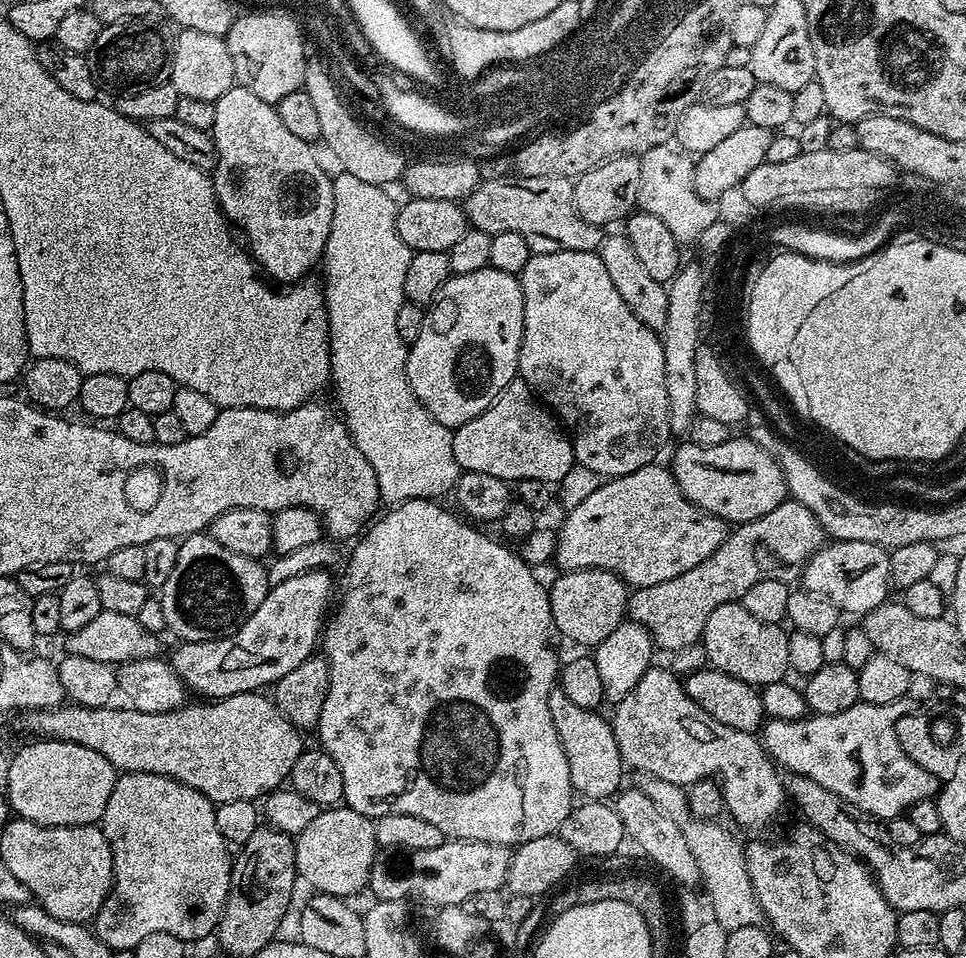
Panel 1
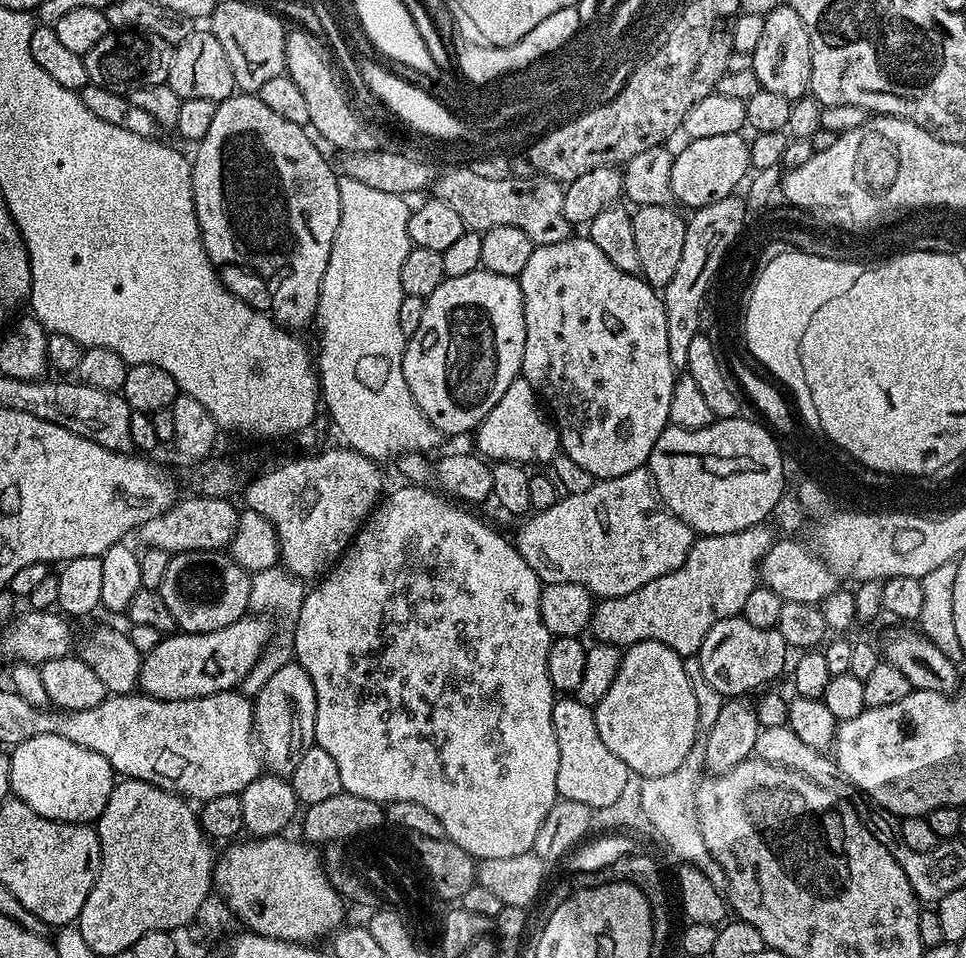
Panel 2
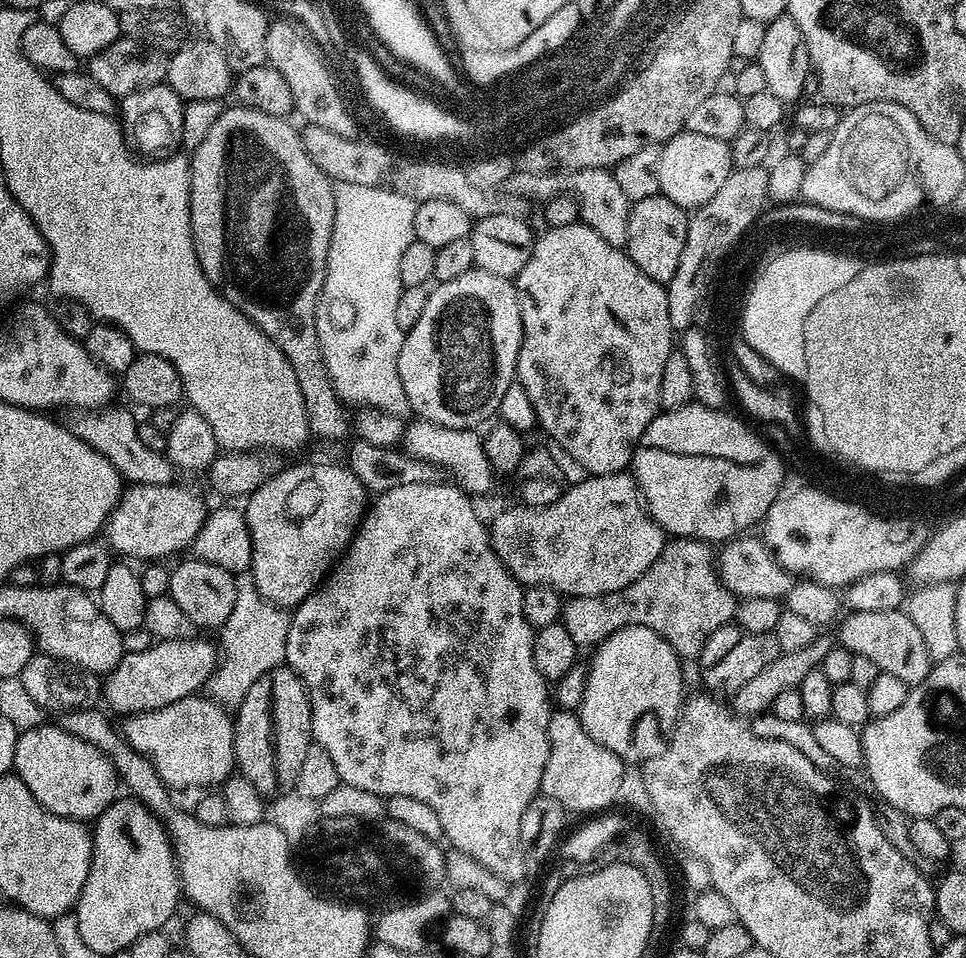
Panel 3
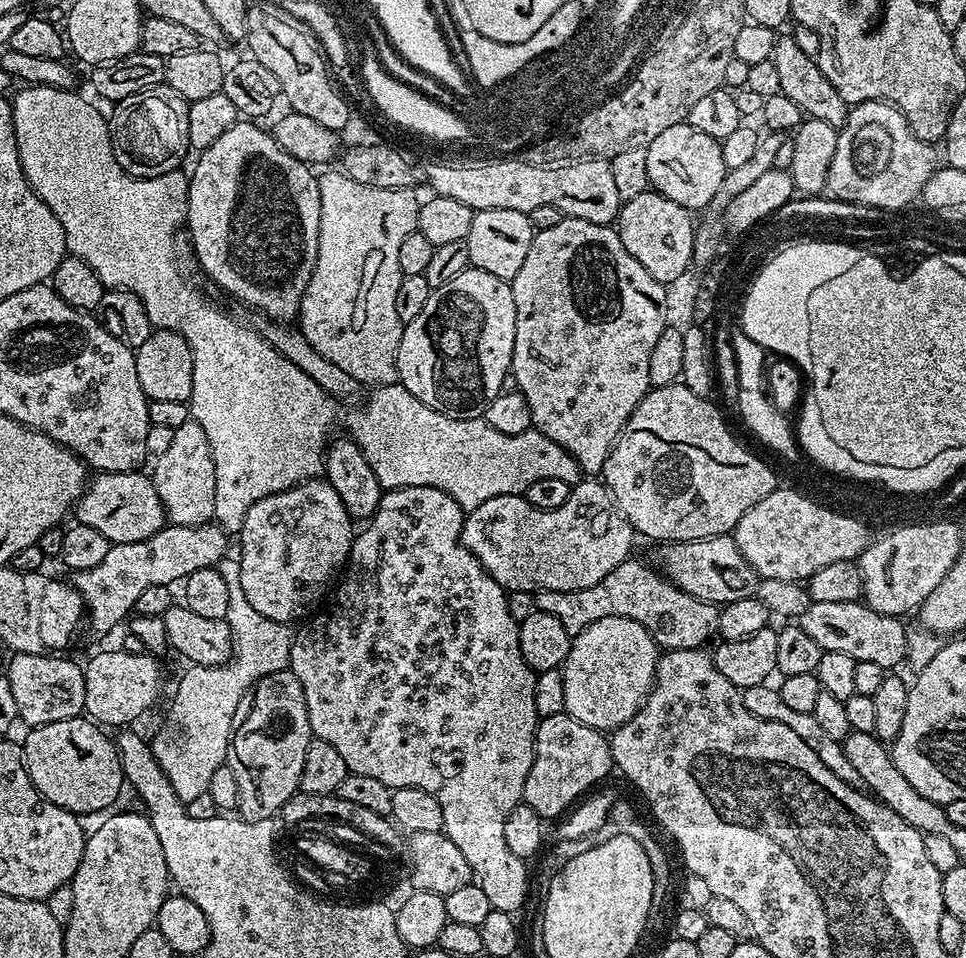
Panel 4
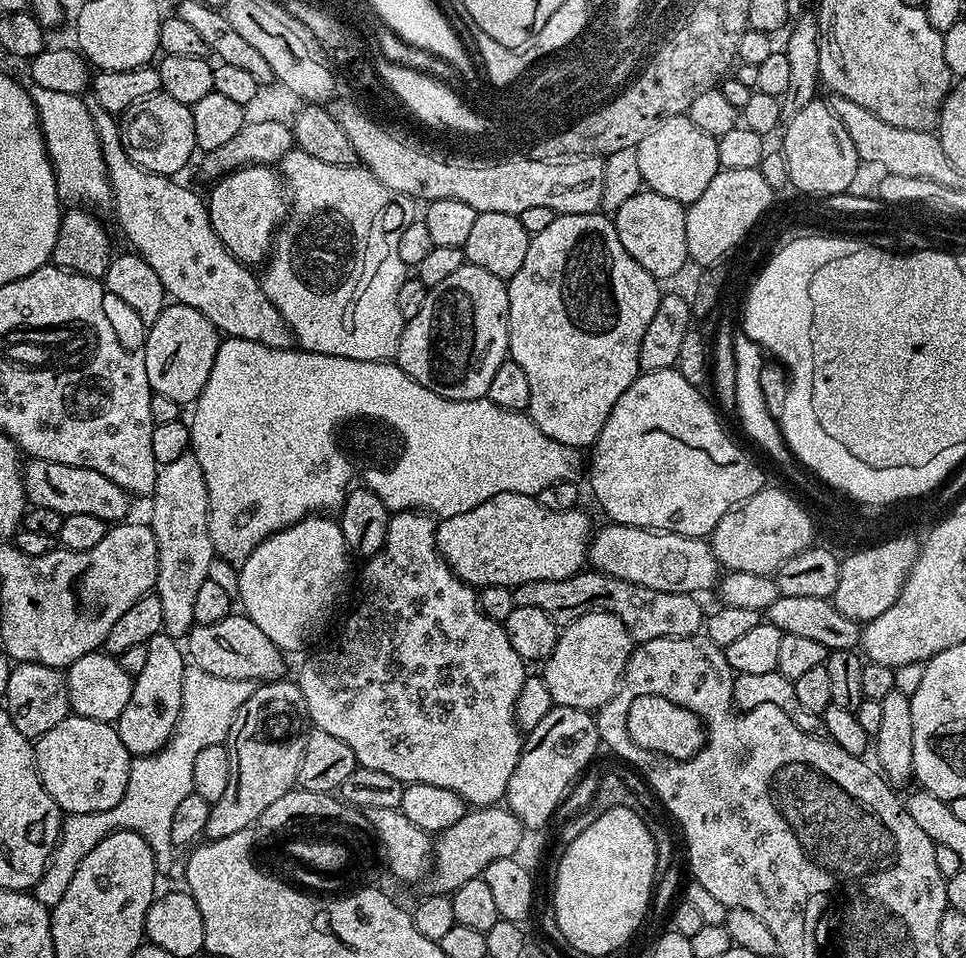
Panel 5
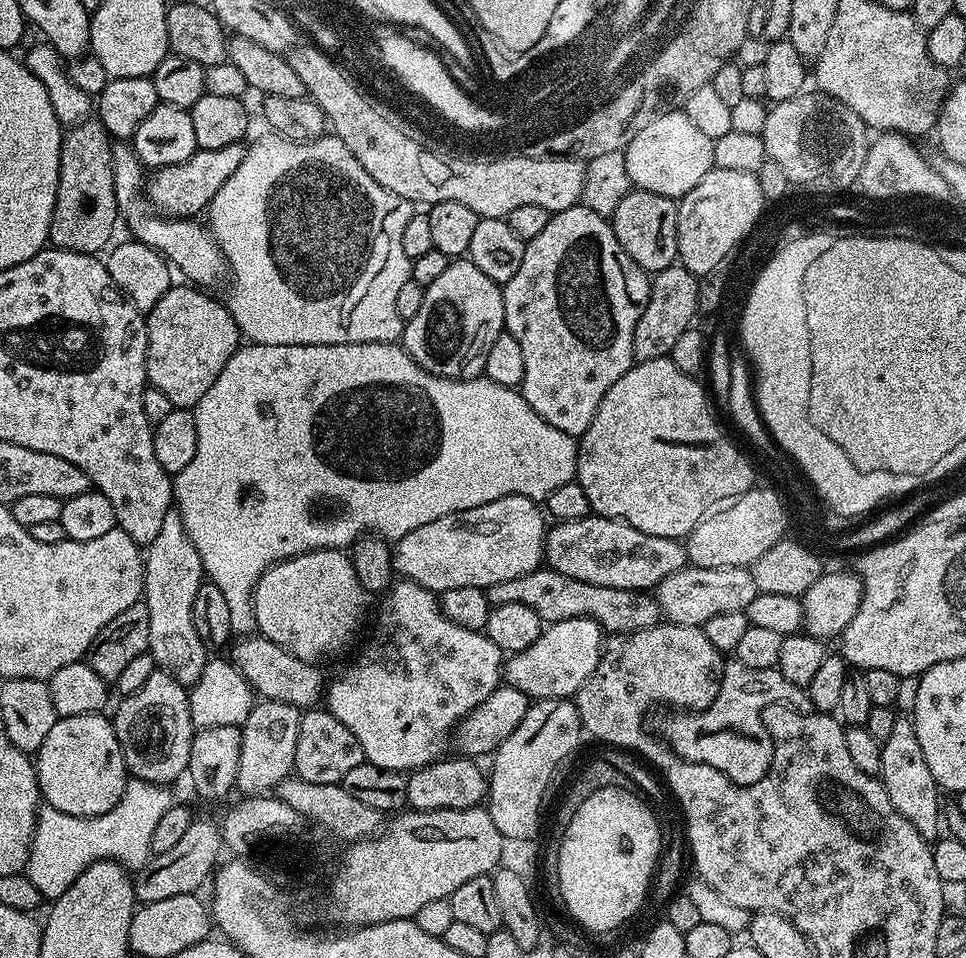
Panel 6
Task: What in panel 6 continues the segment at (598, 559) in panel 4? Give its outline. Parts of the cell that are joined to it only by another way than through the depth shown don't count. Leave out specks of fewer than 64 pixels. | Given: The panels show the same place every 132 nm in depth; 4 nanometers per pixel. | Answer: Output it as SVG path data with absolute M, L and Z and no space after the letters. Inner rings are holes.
M503 496L486 506L434 518L418 530L410 530L392 549L397 577L412 580L434 593L458 590L458 586L488 589L510 578L522 578L545 563L545 513L541 505L525 496Z

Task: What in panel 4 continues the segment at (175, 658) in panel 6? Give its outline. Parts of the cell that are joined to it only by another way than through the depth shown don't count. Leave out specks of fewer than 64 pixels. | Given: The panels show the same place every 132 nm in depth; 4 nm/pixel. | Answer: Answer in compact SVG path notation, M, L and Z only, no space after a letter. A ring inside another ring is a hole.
M189 418L173 430L171 445L163 451L161 456L155 457L150 475L154 482L154 490L158 490L158 498L164 507L164 515L168 524L178 526L194 526L207 524L214 517L214 454L210 454L210 441L206 439L206 430L198 426L198 422Z

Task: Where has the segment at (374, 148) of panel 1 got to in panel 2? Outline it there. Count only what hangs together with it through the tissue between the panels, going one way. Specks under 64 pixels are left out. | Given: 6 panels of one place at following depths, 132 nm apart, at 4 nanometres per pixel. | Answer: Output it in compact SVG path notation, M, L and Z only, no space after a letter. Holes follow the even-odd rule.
M296 26L288 32L284 70L286 75L298 85L298 91L306 98L306 107L310 109L308 124L311 131L325 145L326 143L333 144L334 147L341 148L341 153L344 154L372 151L372 133L366 130L365 121L360 121L356 117L356 112L352 109L347 94L340 89L340 84L336 81L338 72L329 53L323 48L324 53L320 49L319 42L310 33L303 32L302 28Z

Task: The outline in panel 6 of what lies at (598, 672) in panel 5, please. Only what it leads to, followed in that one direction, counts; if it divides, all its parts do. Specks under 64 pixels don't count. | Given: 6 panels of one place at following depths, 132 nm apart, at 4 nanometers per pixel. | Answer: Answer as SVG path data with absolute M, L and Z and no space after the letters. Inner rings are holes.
M566 618L562 622L548 624L540 633L538 642L507 657L502 669L503 679L507 687L522 690L522 694L533 701L575 697L576 691L594 674L605 643L605 633L597 620Z

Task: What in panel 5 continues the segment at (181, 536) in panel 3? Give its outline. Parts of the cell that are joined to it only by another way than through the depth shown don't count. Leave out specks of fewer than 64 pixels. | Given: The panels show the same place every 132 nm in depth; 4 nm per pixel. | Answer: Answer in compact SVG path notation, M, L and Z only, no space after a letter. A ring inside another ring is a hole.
M29 459L23 465L24 492L29 505L38 508L58 510L58 514L69 516L70 514L90 514L93 518L102 518L106 522L120 522L125 519L128 512L130 497L118 482L110 482L106 474L98 474L98 470L86 470L82 466L66 466L62 462L46 462L45 460Z

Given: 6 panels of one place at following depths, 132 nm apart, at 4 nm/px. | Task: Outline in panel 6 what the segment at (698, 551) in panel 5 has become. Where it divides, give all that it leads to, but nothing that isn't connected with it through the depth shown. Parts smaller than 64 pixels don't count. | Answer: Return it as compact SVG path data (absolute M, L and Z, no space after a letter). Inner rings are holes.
M589 514L581 520L553 523L544 537L544 558L547 567L558 574L566 574L566 578L638 592L655 589L662 578L685 567L686 548L680 540L646 534L620 520Z

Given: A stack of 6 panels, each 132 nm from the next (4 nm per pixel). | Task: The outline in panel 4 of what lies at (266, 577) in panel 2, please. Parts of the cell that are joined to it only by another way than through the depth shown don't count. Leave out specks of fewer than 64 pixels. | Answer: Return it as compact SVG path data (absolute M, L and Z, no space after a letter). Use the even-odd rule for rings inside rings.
M229 554L218 565L222 579L226 582L226 591L230 594L230 602L226 605L224 621L228 624L232 635L231 659L222 665L204 666L193 664L185 667L184 677L176 684L176 693L172 696L172 709L168 712L169 724L157 734L151 737L152 753L167 774L170 786L176 791L176 797L187 802L190 798L198 798L208 790L210 778L214 770L222 767L228 758L228 742L232 739L234 727L232 719L238 710L238 702L242 702L244 693L249 692L254 682L261 680L266 674L283 672L289 667L288 659L292 649L293 629L287 624L279 624L270 618L265 618L250 606L246 594L242 591L242 574L240 573L240 561L235 555Z

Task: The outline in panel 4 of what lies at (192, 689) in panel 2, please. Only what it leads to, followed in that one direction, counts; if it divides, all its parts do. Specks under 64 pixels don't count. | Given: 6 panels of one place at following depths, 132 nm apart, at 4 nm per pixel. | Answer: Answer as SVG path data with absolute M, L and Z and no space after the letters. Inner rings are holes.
M123 650L100 652L83 665L86 682L86 702L84 712L87 719L109 729L123 729L132 726L143 712L148 712L160 696L160 683L164 676L160 673L161 661L151 654L130 654Z

